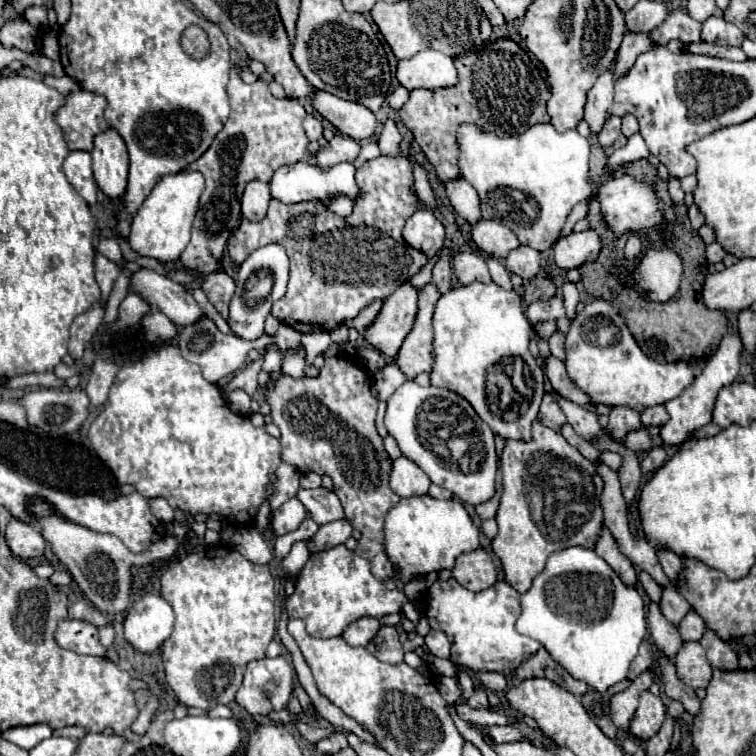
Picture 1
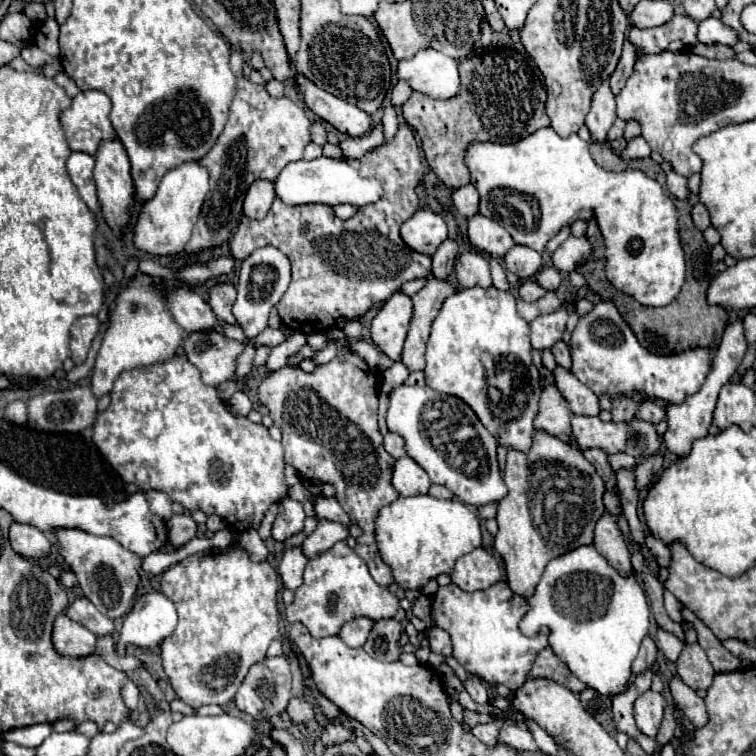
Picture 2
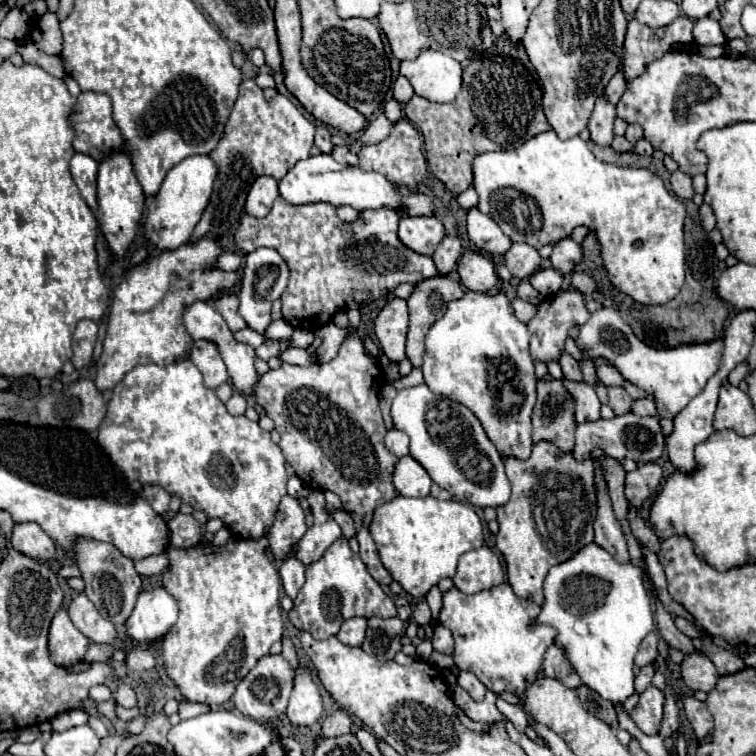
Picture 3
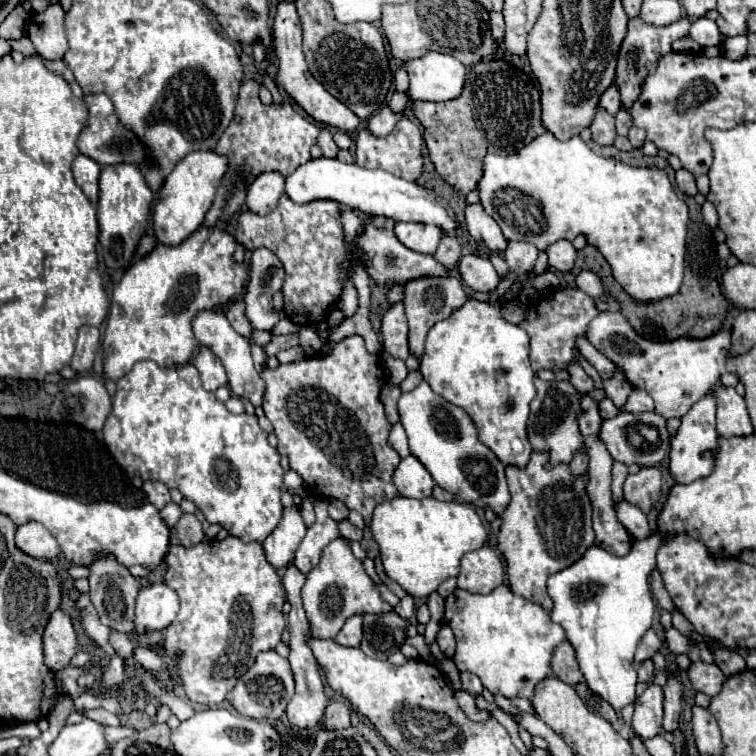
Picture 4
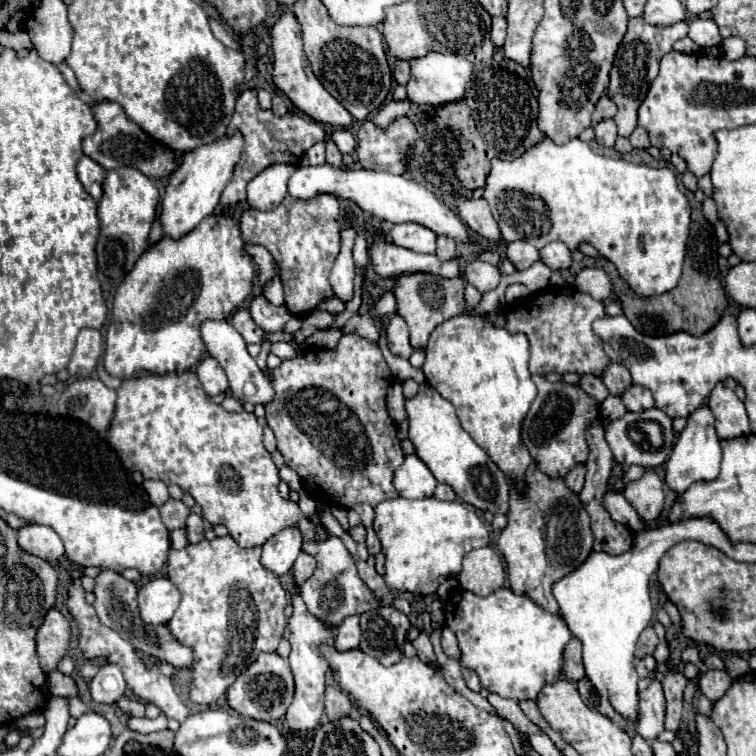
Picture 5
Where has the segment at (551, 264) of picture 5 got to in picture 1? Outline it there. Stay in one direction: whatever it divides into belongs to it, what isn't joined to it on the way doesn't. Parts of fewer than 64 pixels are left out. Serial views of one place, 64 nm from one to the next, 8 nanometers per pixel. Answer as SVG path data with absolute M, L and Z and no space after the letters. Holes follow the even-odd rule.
M594 230L572 232L554 244L554 262L562 270L572 270L584 262L594 262L600 252L600 236Z

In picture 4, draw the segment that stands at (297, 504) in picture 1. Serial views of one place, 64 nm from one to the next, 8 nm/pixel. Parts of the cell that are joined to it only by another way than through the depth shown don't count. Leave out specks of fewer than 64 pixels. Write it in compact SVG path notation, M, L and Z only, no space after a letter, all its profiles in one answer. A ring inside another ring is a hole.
M286 488L282 490L282 504L284 504L284 516L282 516L280 524L276 526L272 536L268 536L262 542L266 560L276 570L284 570L292 564L296 548L300 546L300 542L306 534L306 526L302 522L300 510L294 504L294 500Z

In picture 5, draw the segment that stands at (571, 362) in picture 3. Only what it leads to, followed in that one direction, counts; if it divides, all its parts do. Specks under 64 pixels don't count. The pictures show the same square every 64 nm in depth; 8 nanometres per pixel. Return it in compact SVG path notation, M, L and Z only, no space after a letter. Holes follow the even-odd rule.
M582 376L580 388L584 388L584 390L586 390L594 400L598 400L598 402L604 402L604 400L610 396L610 392L608 392L608 388L604 386L604 382L602 382L600 378L596 378L596 376Z

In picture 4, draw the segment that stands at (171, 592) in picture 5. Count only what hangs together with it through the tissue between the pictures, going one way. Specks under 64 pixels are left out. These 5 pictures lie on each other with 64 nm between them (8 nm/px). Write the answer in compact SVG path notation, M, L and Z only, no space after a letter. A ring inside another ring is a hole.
M164 582L140 590L136 600L136 622L140 628L164 630L178 612L178 594Z

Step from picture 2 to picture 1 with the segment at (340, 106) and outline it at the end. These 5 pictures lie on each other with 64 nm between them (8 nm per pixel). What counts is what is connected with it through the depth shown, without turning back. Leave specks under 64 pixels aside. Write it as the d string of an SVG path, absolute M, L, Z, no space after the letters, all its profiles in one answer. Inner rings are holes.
M314 90L310 102L322 114L322 118L326 118L334 128L354 140L368 140L376 132L374 114L362 104L342 100L322 90Z

